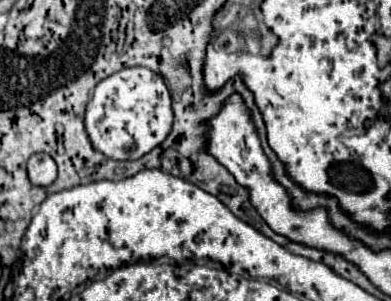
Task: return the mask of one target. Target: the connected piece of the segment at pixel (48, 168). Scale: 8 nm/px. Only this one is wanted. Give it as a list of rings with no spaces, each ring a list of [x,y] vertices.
[[[34,154],[28,160],[28,178],[34,186],[50,186],[58,176],[56,162],[48,154]]]

